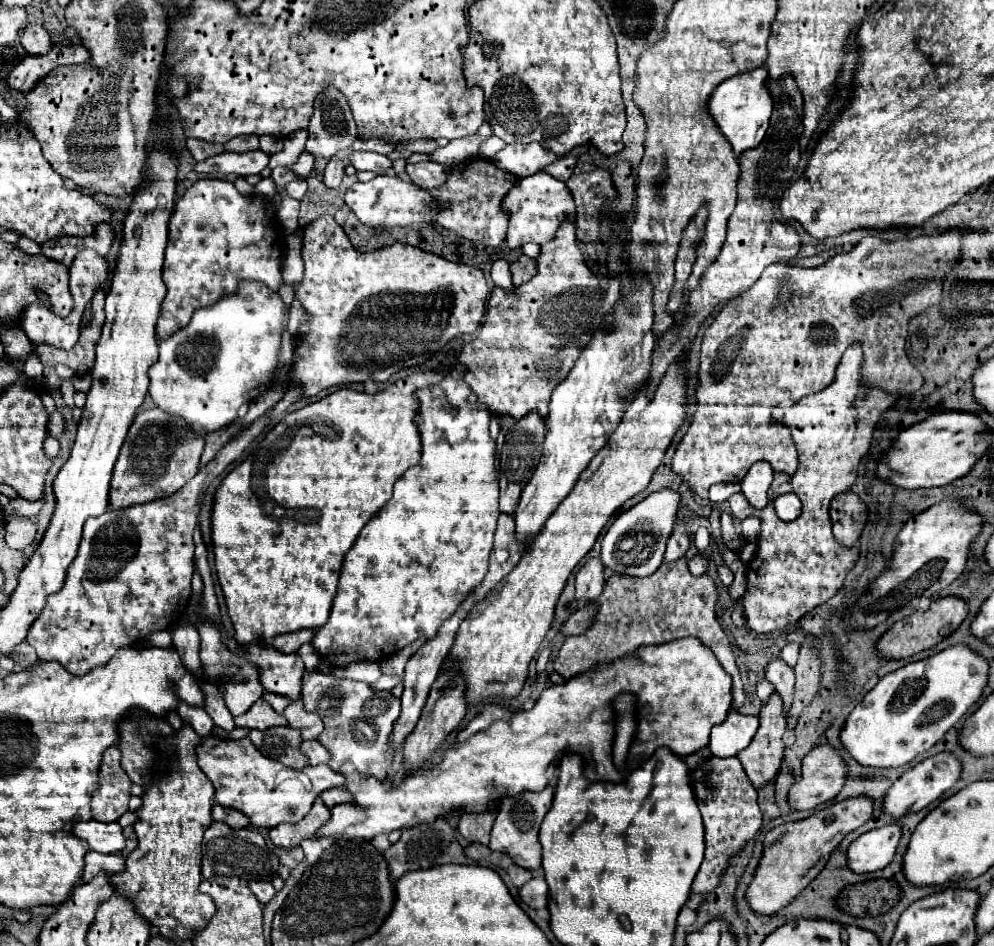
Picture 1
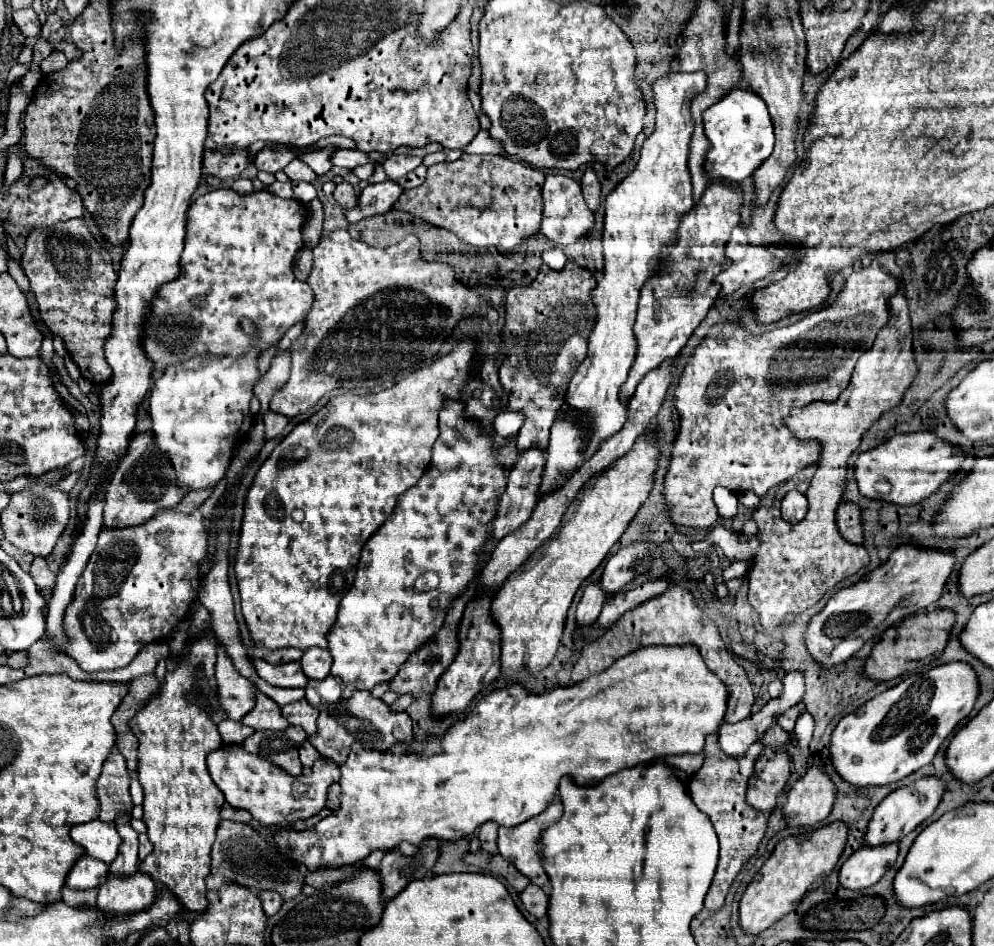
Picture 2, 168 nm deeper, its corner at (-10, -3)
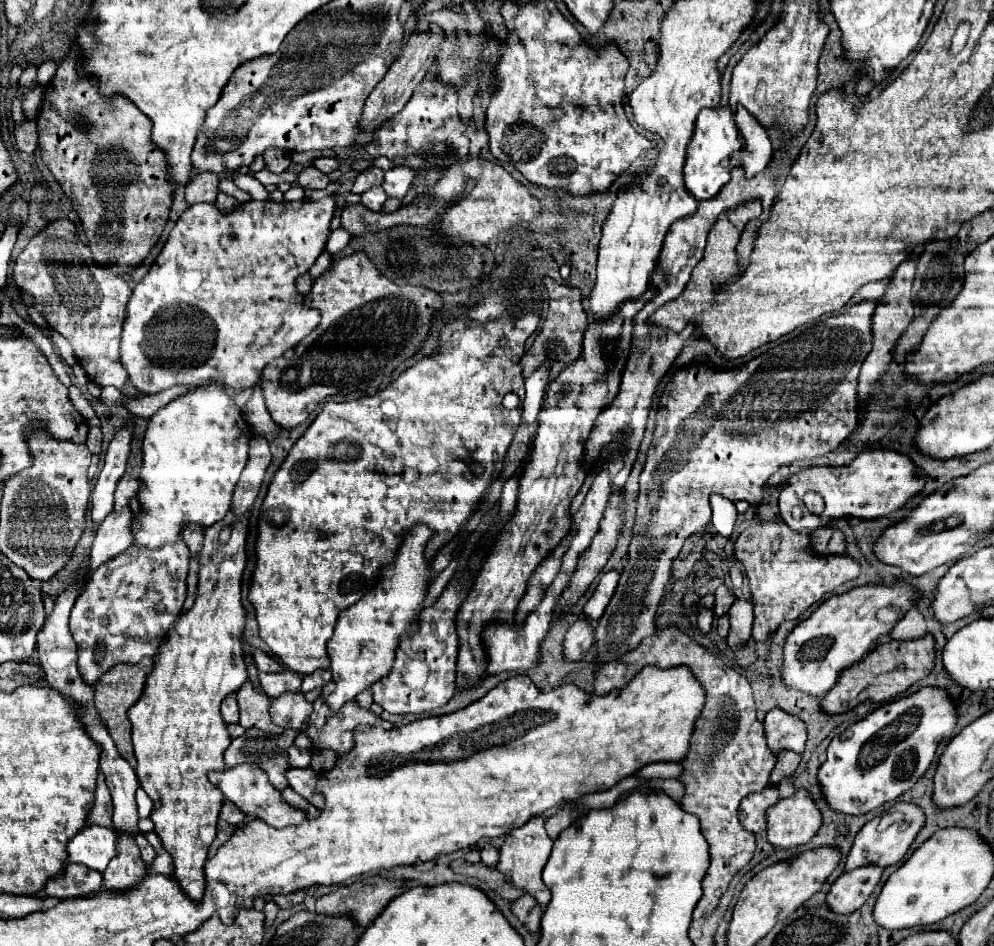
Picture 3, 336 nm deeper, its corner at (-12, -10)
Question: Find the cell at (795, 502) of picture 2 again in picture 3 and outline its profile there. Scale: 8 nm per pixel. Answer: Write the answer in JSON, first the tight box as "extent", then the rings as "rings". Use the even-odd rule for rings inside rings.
{"extent":[778,450,924,532],"rings":[[[864,450],[850,462],[848,466],[814,466],[808,470],[796,472],[782,486],[778,508],[780,518],[796,532],[812,532],[834,519],[858,518],[858,520],[874,520],[878,516],[890,514],[902,508],[912,496],[920,494],[924,488],[924,476],[916,474],[912,460],[906,454],[894,450]],[[864,466],[864,470],[862,470]],[[808,490],[820,492],[825,502],[824,511],[820,515],[810,514],[802,502],[802,496]]]}

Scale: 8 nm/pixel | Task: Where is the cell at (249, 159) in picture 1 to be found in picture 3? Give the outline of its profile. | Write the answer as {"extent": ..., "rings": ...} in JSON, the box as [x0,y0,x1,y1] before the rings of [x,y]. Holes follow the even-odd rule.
{"extent":[262,148,292,174],"rings":[[[270,148],[270,150],[266,150],[262,156],[264,156],[264,160],[266,160],[266,168],[268,168],[270,172],[274,172],[274,174],[282,174],[282,172],[288,170],[290,164],[292,164],[292,160],[290,160],[292,152],[282,150],[282,148]]]}

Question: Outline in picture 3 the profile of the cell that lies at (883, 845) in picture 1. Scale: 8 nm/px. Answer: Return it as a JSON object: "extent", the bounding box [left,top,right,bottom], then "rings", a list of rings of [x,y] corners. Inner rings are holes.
{"extent":[826,866,882,916],"rings":[[[862,866],[842,874],[826,894],[826,904],[834,914],[846,916],[856,912],[876,888],[880,876],[882,868],[878,866]]]}

